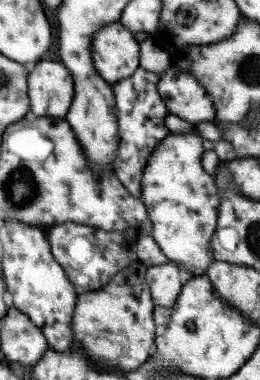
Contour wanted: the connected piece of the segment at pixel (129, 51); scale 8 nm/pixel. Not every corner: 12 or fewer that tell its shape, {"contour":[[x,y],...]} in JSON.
{"contour":[[119,21],[95,31],[89,50],[108,84],[139,66],[139,43]]}

